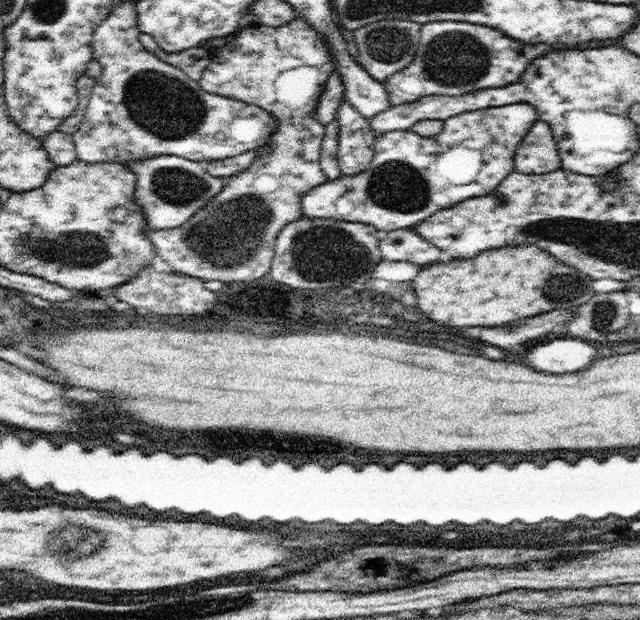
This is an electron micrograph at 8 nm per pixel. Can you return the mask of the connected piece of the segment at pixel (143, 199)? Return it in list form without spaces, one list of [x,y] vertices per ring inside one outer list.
[[[180,156],[149,157],[127,161],[125,166],[136,174],[134,199],[144,212],[146,225],[152,230],[180,228],[207,201],[216,197],[225,184],[224,178],[210,175],[203,163]]]

